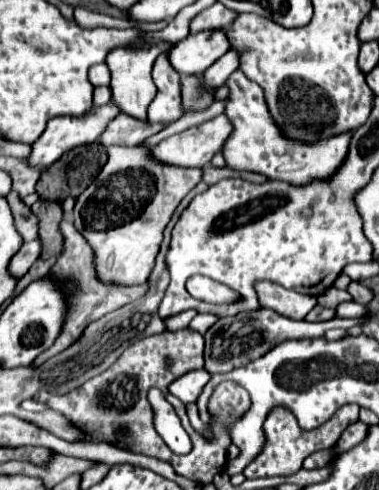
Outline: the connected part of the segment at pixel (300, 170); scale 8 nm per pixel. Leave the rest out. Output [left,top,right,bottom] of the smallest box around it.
[222,69,352,185]

